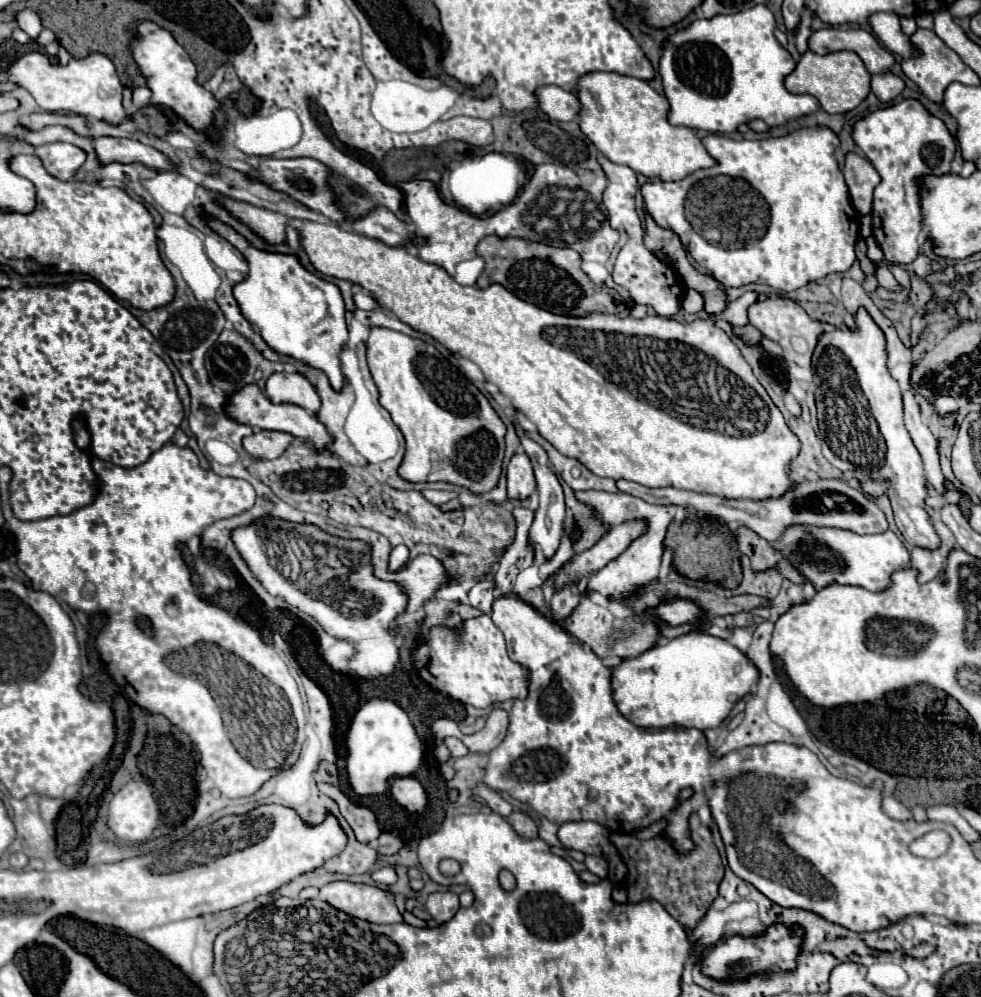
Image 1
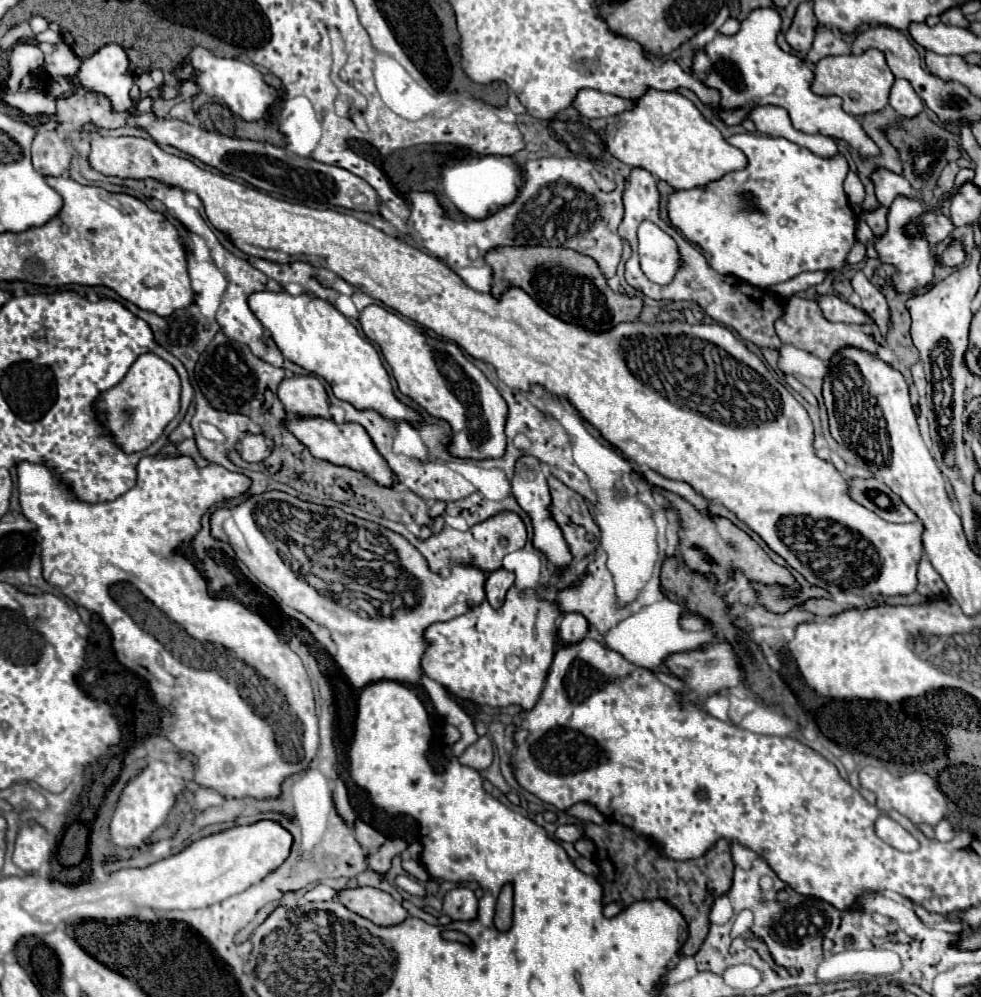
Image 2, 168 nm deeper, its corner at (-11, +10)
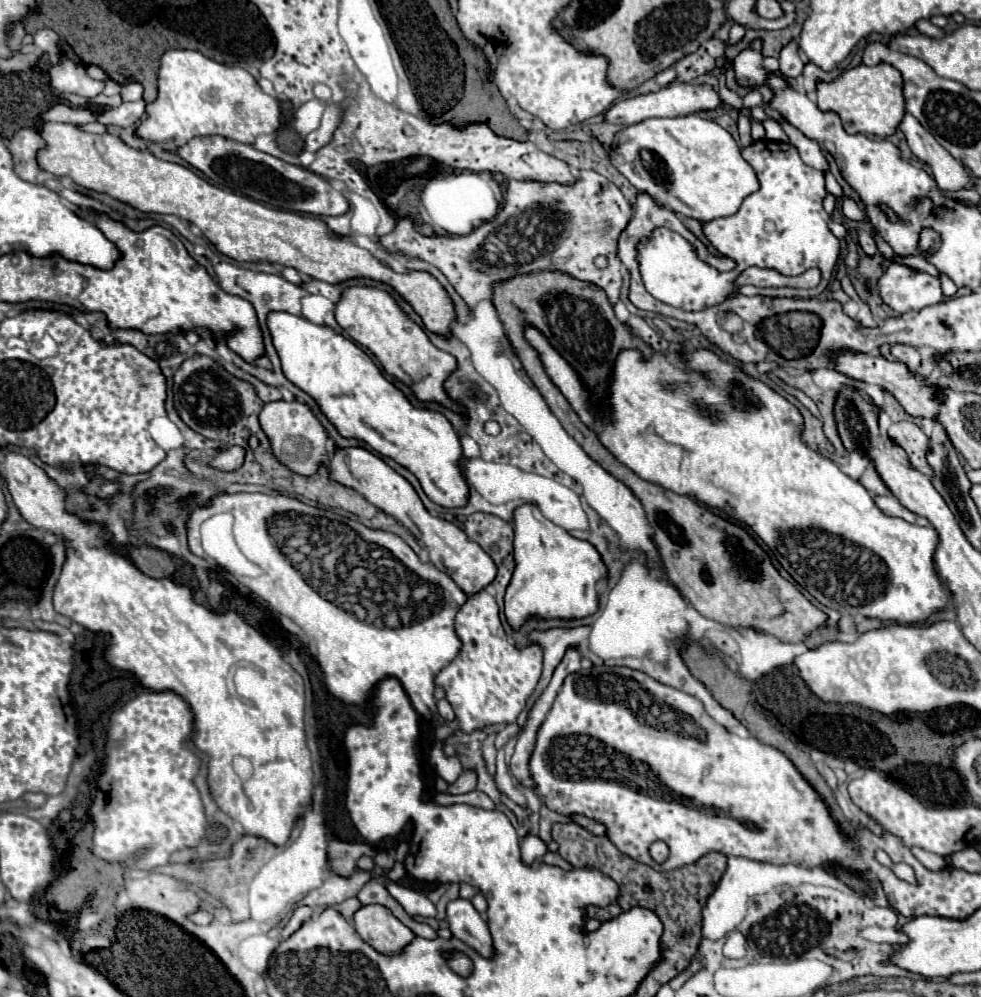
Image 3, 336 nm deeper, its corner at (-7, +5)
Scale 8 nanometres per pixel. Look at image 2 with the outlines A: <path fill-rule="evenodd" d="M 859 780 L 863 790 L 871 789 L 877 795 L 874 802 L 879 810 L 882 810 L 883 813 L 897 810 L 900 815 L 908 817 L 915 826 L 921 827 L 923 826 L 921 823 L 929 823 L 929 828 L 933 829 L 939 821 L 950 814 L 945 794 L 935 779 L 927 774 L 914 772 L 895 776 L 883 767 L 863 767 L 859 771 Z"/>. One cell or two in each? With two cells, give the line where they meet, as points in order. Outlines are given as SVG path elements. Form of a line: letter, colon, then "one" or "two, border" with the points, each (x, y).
A: one

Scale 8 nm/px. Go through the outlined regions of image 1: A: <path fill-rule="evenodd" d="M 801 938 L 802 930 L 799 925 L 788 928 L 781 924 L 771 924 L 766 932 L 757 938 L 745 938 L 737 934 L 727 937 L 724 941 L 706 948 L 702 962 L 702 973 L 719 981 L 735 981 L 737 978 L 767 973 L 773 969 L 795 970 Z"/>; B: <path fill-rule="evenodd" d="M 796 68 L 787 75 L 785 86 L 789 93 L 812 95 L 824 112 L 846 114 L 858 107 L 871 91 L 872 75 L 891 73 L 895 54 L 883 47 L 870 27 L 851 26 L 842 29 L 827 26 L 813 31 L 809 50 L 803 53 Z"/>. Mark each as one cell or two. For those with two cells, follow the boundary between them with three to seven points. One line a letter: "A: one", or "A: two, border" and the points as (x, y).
A: one
B: two, border (809, 50), (818, 54), (851, 50), (872, 74)

